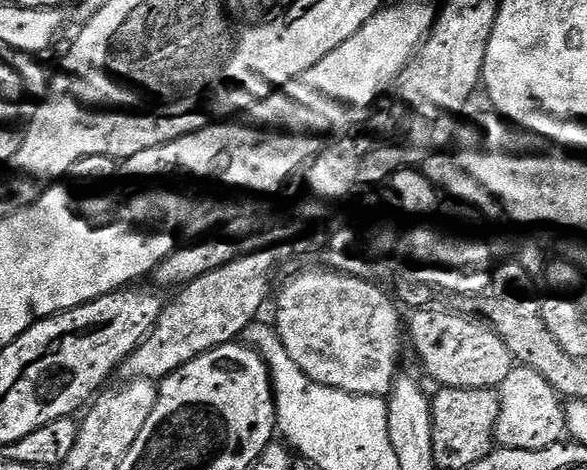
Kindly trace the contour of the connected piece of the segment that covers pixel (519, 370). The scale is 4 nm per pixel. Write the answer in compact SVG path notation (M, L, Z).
M512 365L509 376L499 387L499 415L495 421L495 441L505 450L540 450L558 446L567 434L564 399L551 387L549 380L533 368Z

